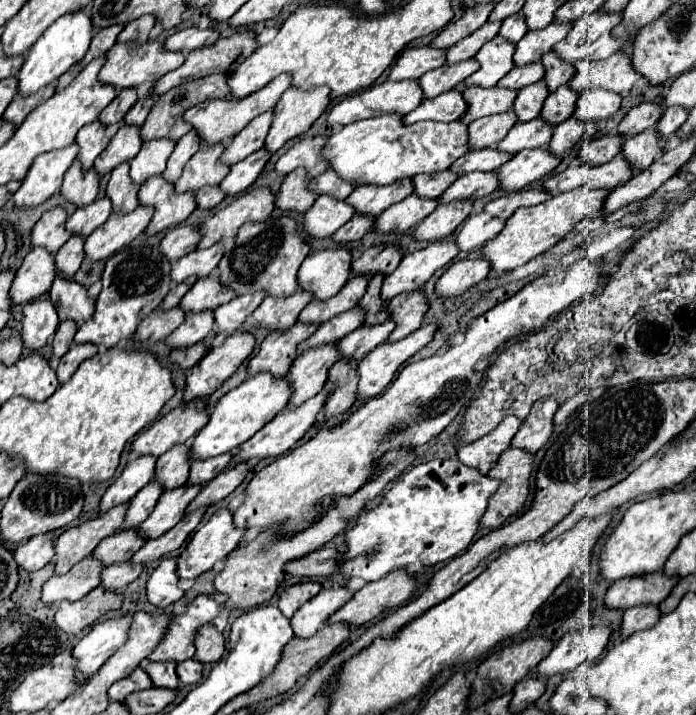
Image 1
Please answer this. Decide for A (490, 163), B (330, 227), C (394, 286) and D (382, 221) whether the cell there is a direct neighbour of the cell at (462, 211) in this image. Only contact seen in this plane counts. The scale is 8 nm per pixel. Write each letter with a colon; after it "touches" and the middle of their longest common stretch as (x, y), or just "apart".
A: apart
B: apart
C: touches (435, 239)
D: touches (428, 214)

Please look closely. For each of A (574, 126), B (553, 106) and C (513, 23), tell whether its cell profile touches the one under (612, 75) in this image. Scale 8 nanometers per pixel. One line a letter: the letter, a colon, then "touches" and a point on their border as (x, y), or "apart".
A: apart
B: touches (572, 88)
C: apart

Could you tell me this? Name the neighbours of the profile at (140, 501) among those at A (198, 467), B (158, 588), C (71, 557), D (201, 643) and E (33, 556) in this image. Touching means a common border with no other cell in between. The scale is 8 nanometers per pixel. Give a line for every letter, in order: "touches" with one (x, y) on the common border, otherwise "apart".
A: apart
B: apart
C: touches (125, 515)
D: apart
E: apart

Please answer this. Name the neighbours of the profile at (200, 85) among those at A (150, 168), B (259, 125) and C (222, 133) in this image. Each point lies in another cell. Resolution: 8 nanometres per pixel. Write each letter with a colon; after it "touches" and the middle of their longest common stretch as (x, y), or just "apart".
A: touches (161, 137)
B: apart
C: touches (199, 103)

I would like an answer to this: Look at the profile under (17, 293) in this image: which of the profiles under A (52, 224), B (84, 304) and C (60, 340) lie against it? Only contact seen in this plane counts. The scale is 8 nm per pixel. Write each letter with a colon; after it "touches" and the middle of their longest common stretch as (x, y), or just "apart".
A: touches (45, 248)
B: touches (51, 285)
C: apart

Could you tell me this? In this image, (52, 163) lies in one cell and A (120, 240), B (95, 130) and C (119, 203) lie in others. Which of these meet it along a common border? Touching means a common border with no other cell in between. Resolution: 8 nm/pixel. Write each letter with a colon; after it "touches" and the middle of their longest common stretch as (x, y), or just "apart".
A: apart
B: touches (78, 149)
C: apart

